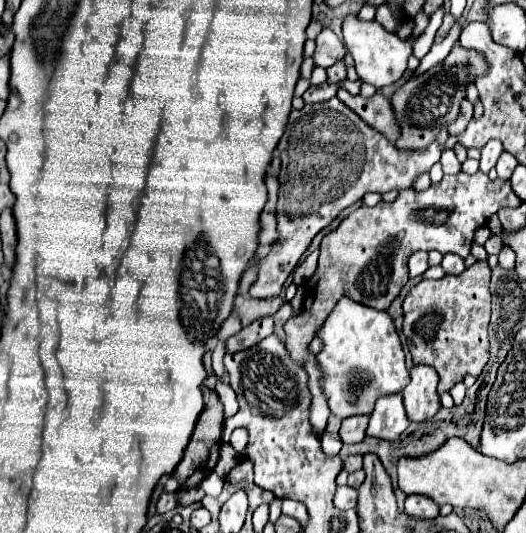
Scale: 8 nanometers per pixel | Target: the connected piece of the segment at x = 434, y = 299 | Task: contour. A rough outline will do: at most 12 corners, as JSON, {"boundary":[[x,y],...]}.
{"boundary":[[491,268],[421,280],[403,302],[413,364],[449,392],[489,360]]}

